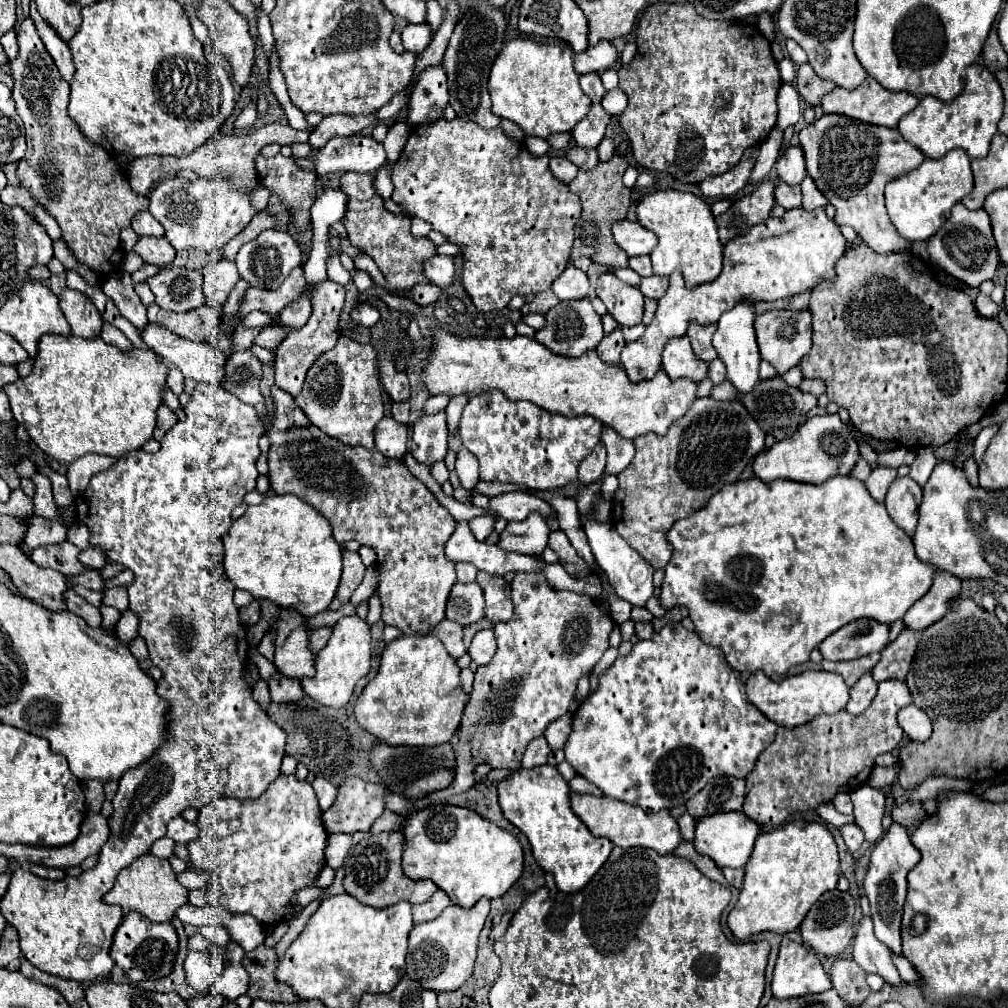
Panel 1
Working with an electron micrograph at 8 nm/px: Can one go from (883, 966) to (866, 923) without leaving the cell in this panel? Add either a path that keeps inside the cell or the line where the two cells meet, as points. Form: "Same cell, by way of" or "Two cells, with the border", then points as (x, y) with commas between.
Same cell, by way of (881, 964)

